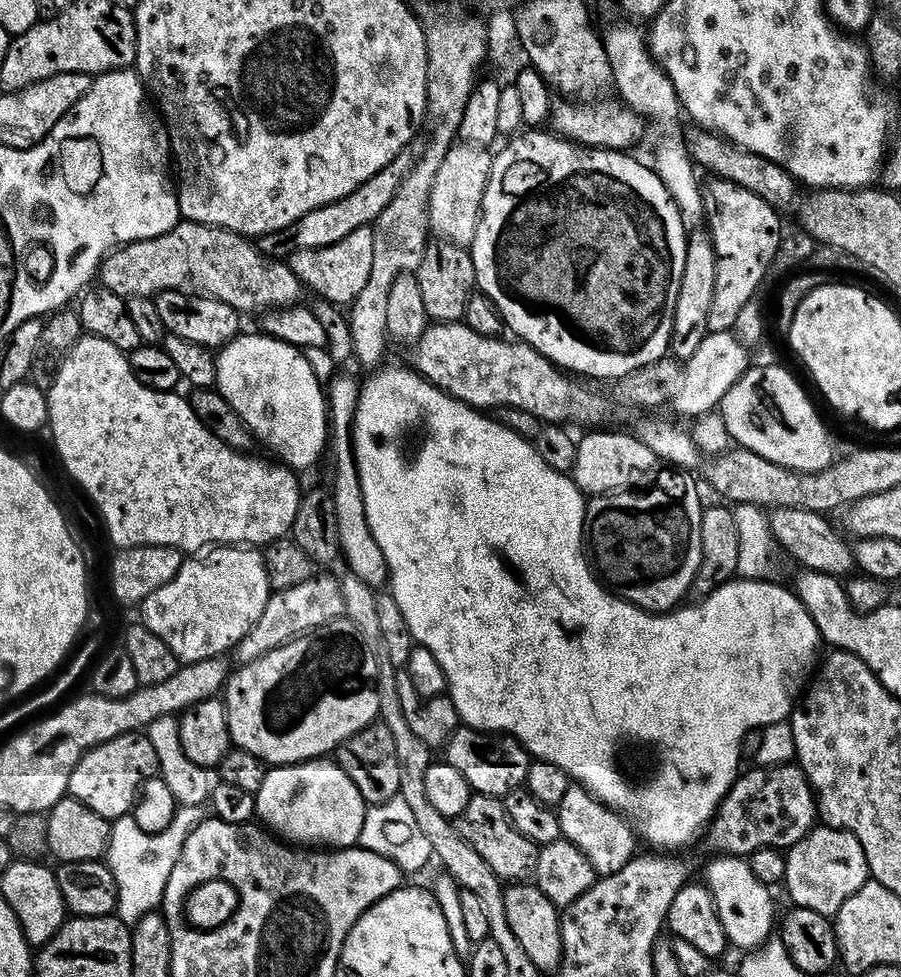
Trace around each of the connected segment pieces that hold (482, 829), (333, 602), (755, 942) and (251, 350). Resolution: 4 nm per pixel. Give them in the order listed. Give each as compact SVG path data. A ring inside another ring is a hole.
M473 795L470 806L466 806L454 825L460 837L486 860L486 865L501 882L524 882L535 873L540 848L513 826L504 809L503 799Z
M317 574L312 579L302 582L302 586L290 586L290 590L281 592L273 591L254 630L250 630L250 634L246 634L246 638L242 638L242 642L234 649L237 665L253 664L267 652L278 650L283 644L295 640L297 636L318 632L321 628L333 624L335 620L342 619L345 619L342 586L335 575L332 577Z
M730 855L720 859L724 860L716 860L709 866L706 887L716 899L716 909L728 935L728 943L733 949L759 950L773 939L778 924L776 904L772 901L773 889L754 878L754 870L747 859Z
M241 334L219 349L216 388L234 406L257 441L273 452L277 461L304 474L323 456L330 444L326 388L316 377L305 353L272 336Z

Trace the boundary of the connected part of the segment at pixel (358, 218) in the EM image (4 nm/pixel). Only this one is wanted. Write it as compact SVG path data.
M415 151L404 152L393 164L386 166L378 174L374 174L374 178L370 178L370 182L358 186L358 190L354 190L354 194L350 194L330 206L322 206L318 210L306 214L306 218L294 222L294 226L290 226L286 230L263 237L258 244L260 251L269 258L288 258L293 252L325 248L332 246L334 242L342 242L342 238L350 238L350 234L354 234L354 230L372 228L376 219L382 214L382 210L386 210L386 206L390 206L390 202L394 202L394 194L398 194L402 182L416 167L417 159Z

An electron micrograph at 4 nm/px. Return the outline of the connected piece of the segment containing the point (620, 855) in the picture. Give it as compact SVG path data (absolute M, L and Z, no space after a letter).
M569 787L566 798L562 798L560 807L560 835L570 841L594 866L597 877L618 874L637 855L638 837L632 830L631 824L612 811L606 805L599 803L585 788Z

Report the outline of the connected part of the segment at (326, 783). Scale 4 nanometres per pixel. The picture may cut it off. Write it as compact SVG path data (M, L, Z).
M321 758L302 764L276 766L266 774L262 790L256 795L256 814L259 823L269 833L275 834L281 841L292 846L303 846L308 850L343 850L357 847L360 843L362 826L370 807L358 794L354 782L340 769L340 765Z

